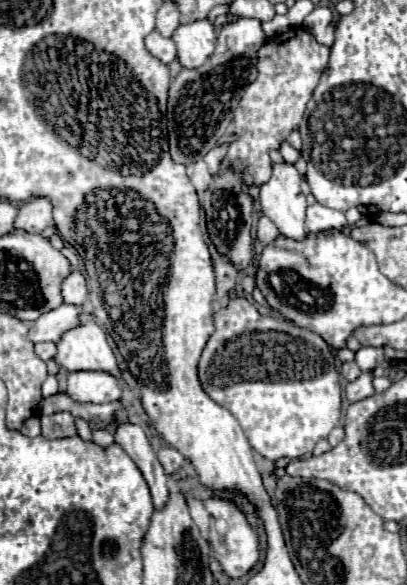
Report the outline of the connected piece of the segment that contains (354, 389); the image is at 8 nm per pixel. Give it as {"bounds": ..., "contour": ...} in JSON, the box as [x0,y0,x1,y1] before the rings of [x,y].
{"bounds":[346,372,374,402],"contour":[[[362,372],[354,382],[350,382],[346,386],[346,398],[350,402],[364,400],[364,398],[368,398],[372,394],[374,394],[374,388],[372,388],[372,372]]]}

